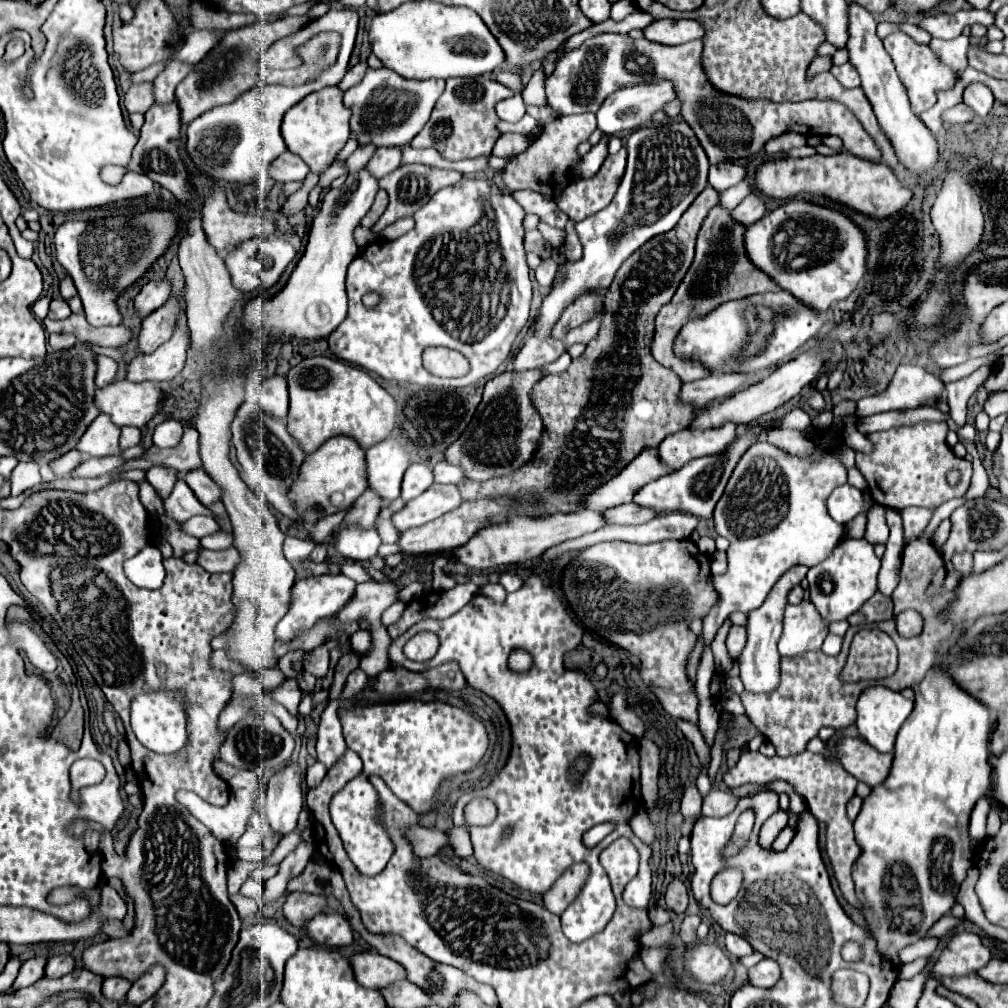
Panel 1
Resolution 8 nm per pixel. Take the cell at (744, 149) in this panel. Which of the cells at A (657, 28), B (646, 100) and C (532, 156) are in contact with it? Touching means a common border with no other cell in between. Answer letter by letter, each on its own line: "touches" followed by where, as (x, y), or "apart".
A: touches (667, 44)
B: touches (639, 83)
C: touches (576, 113)

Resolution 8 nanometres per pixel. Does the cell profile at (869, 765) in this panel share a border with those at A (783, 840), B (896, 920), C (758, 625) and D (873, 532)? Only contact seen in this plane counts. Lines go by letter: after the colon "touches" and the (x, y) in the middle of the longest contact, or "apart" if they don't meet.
A: apart
B: touches (887, 774)
C: apart
D: apart

